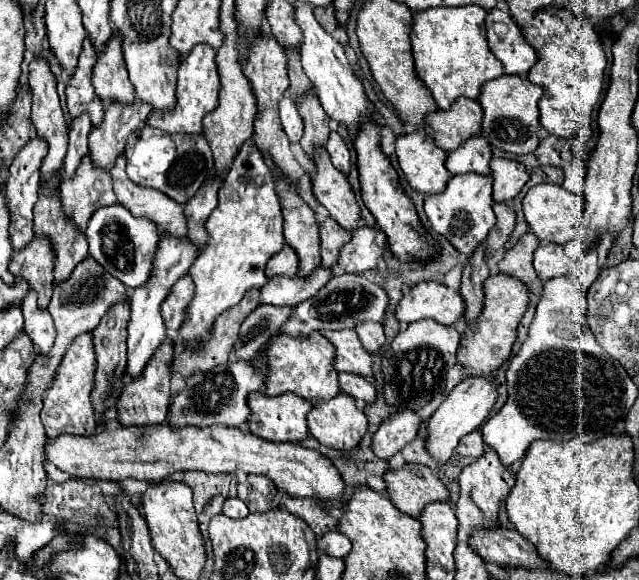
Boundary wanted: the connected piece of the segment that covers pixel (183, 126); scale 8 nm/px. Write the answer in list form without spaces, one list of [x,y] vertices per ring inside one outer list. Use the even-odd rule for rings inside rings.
[[[197,44],[181,62],[179,66],[179,78],[177,78],[177,104],[171,112],[153,112],[149,118],[149,124],[155,128],[161,128],[165,132],[185,132],[185,134],[199,134],[201,132],[201,120],[205,114],[213,112],[219,104],[219,90],[221,90],[221,78],[217,72],[215,62],[215,50],[209,44]]]

